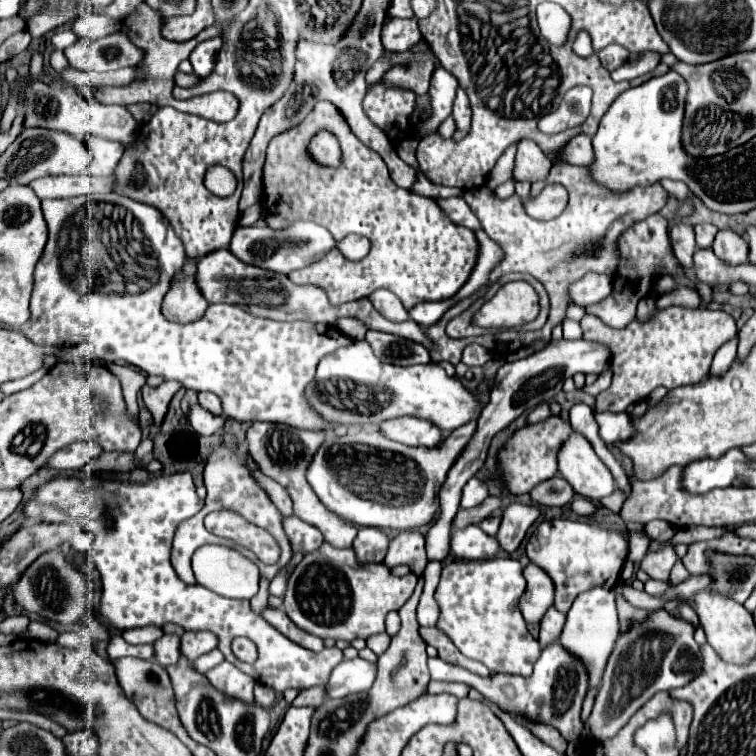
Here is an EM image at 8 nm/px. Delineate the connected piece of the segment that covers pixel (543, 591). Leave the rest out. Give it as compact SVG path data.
M534 563L524 569L524 577L528 581L528 587L518 607L528 623L540 623L546 609L554 603L554 581Z

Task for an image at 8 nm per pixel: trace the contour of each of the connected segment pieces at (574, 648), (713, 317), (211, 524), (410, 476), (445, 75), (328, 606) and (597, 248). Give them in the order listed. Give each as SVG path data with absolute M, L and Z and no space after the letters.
M594 587L590 591L580 593L566 617L566 625L560 635L560 643L566 645L572 653L578 653L586 665L590 665L590 687L598 687L602 681L602 669L606 667L606 661L614 649L614 641L620 633L616 605L614 605L614 593L604 587Z
M668 307L656 309L648 321L634 319L622 329L614 329L603 323L596 315L584 315L580 321L583 338L610 345L612 351L612 385L596 395L596 413L626 411L630 403L644 401L656 387L676 389L680 385L698 383L708 375L714 353L720 345L730 341L738 329L734 319L724 311Z
M216 511L208 515L208 531L250 549L266 565L276 563L280 557L280 547L274 539L270 539L270 533L258 529L256 525L250 525L236 513Z
M468 421L454 429L450 437L438 449L408 447L386 439L378 433L348 433L336 437L328 433L324 443L314 453L306 469L306 479L324 505L338 517L360 525L406 531L426 525L434 507L434 469L448 469L456 461L458 453L470 443L476 433L476 421Z
M436 65L430 81L430 97L432 97L432 117L428 121L416 124L414 127L414 138L432 133L438 129L438 125L452 113L452 99L454 99L454 89L458 87L456 77L446 71L442 65Z
M322 543L316 551L306 553L294 567L288 579L284 609L300 629L322 639L368 639L384 631L386 615L398 611L410 599L416 581L418 577L414 573L404 577L392 575L384 563L360 563L352 547L338 549L330 543Z
M554 165L550 169L550 175L544 181L532 183L532 191L530 197L538 197L542 193L542 189L546 185L564 185L568 191L568 205L566 209L552 221L540 221L540 219L532 219L526 211L524 211L524 201L518 195L512 195L504 201L496 199L494 193L488 187L482 189L474 189L474 191L466 191L464 199L470 205L470 209L476 213L476 217L480 219L482 229L486 231L486 235L496 241L500 245L500 249L504 251L502 261L492 269L490 279L488 279L488 287L494 285L502 275L512 273L512 271L522 271L522 273L530 273L532 277L536 277L548 297L550 297L550 315L548 321L542 329L538 331L506 331L506 339L460 339L460 341L452 341L446 335L446 325L454 317L466 311L472 305L472 301L480 299L486 289L480 289L478 293L474 293L472 297L460 301L458 305L449 309L442 319L424 329L424 335L430 339L432 347L430 347L430 357L434 363L438 361L450 361L452 365L456 365L460 361L462 349L470 343L480 343L482 347L486 347L488 351L496 351L500 345L504 351L518 351L522 347L532 345L534 341L550 341L550 333L552 329L564 321L566 317L566 309L572 305L572 299L568 295L568 289L572 283L576 283L578 279L582 279L586 273L604 273L608 277L614 277L614 273L618 271L618 263L620 263L620 251L616 249L618 237L630 229L636 221L644 221L646 217L658 213L664 203L666 203L666 191L660 187L660 183L650 185L650 187L632 187L628 191L608 191L604 185L600 185L598 181L594 181L594 177L590 177L588 167L576 167L576 165Z

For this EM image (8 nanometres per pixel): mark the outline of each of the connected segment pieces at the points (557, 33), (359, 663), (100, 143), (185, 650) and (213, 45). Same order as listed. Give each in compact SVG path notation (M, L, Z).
M542 3L538 5L538 25L550 43L562 45L570 29L570 15L560 5Z
M360 657L352 659L352 661L342 661L338 663L332 673L330 679L326 683L326 699L338 699L338 697L346 697L350 693L360 693L370 689L370 685L374 683L374 669L376 663L368 663Z
M88 135L84 141L92 153L92 165L90 165L92 175L110 175L116 169L118 161L122 159L124 153L122 145L98 135Z
M186 631L182 635L182 655L196 661L200 655L218 647L218 637L212 631Z
M220 37L206 39L206 41L202 41L202 43L198 43L194 47L194 51L190 53L190 63L192 63L194 73L198 77L206 77L214 69L216 55L218 55L220 47L222 47L222 39Z

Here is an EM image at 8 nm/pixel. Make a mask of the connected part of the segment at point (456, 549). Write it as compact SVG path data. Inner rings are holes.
M468 525L466 529L452 529L450 549L458 559L478 561L494 557L500 545L494 537L486 535L478 525Z

